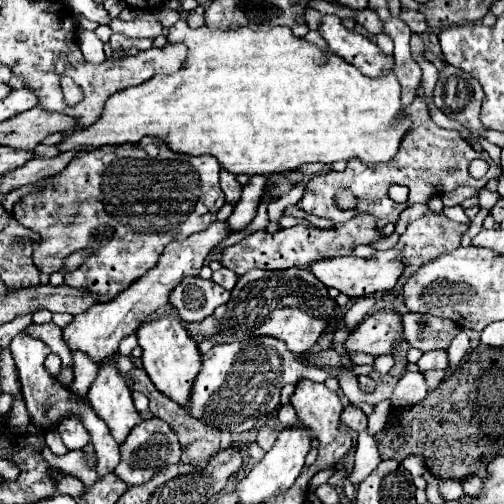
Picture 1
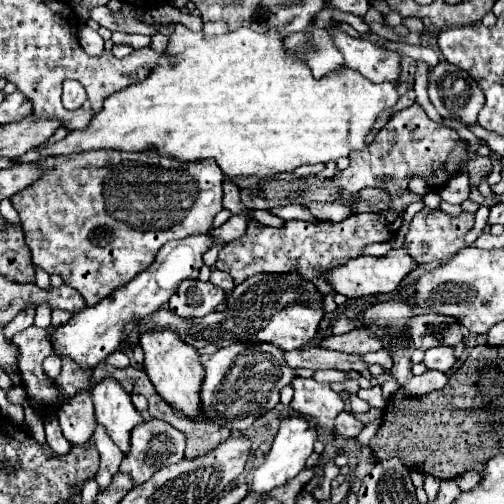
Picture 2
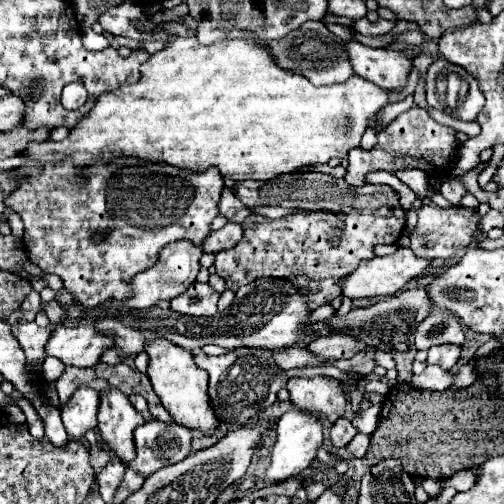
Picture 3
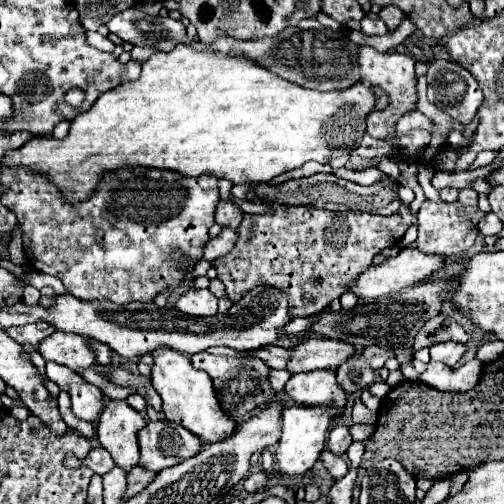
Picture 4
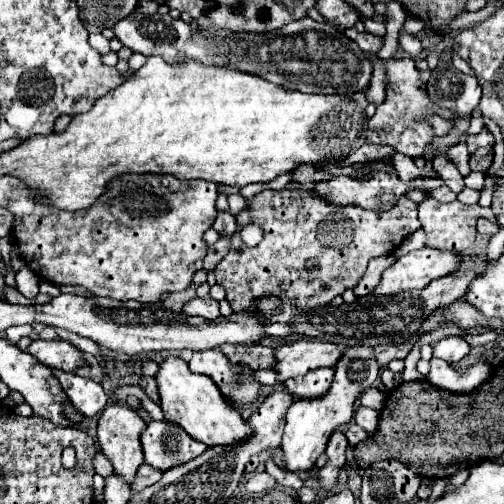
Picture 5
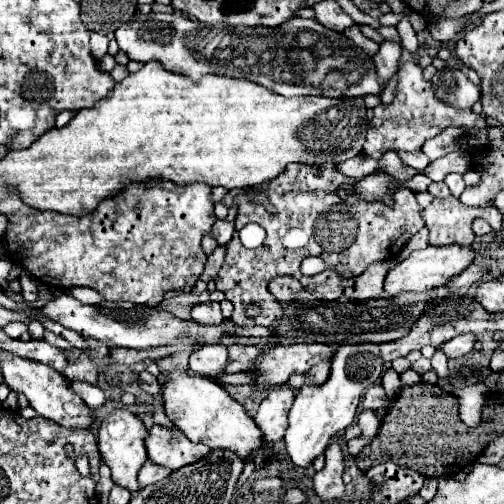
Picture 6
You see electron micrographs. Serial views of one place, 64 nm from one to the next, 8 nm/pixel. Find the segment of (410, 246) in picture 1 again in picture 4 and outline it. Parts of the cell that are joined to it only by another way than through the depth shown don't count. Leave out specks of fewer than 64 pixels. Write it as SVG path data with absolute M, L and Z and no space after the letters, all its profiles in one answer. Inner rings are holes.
M424 200L424 204L418 210L418 240L414 246L426 254L442 254L442 256L456 256L466 252L476 236L478 236L478 220L482 218L482 212L478 206L464 206L460 202L452 204L440 204L432 200Z

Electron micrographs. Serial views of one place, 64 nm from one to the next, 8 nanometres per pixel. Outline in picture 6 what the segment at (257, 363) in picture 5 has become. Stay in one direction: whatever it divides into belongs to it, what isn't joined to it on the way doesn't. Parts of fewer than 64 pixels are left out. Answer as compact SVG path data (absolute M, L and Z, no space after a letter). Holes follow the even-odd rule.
M228 346L227 349L230 352L230 358L228 358L228 364L224 366L226 374L244 372L256 360L256 356L262 354L262 348L258 346Z

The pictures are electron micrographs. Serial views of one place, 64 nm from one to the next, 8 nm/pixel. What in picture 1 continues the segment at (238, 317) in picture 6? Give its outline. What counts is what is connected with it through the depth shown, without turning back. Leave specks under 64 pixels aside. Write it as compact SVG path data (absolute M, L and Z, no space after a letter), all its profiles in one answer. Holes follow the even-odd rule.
M358 214L352 220L348 220L344 224L336 224L330 230L322 230L322 228L316 228L308 222L302 222L292 228L282 228L274 234L270 234L266 230L258 230L258 232L248 234L238 244L224 248L220 264L224 268L236 272L238 278L254 268L260 268L260 270L286 270L286 268L310 270L310 264L316 260L336 258L336 256L352 256L356 246L372 244L372 242L380 240L382 236L384 236L382 230L376 228L376 218L368 216L368 214Z

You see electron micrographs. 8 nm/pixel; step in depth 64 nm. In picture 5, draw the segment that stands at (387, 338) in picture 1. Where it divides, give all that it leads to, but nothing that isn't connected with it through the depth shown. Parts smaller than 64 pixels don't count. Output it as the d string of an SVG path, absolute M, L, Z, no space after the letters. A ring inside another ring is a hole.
M300 340L292 344L284 344L276 348L274 360L276 360L276 374L278 382L284 382L288 378L304 376L308 370L320 368L320 366L336 366L344 352L344 346L336 346L322 340Z

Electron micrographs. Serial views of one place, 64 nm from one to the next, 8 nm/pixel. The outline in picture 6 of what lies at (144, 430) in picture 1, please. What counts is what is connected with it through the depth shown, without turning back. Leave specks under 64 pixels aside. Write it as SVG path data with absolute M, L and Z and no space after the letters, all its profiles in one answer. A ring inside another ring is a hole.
M152 426L146 438L146 450L148 458L160 466L166 466L170 470L178 470L182 466L188 466L192 462L202 460L212 450L204 444L190 442L182 430L178 428L164 428L164 426Z

